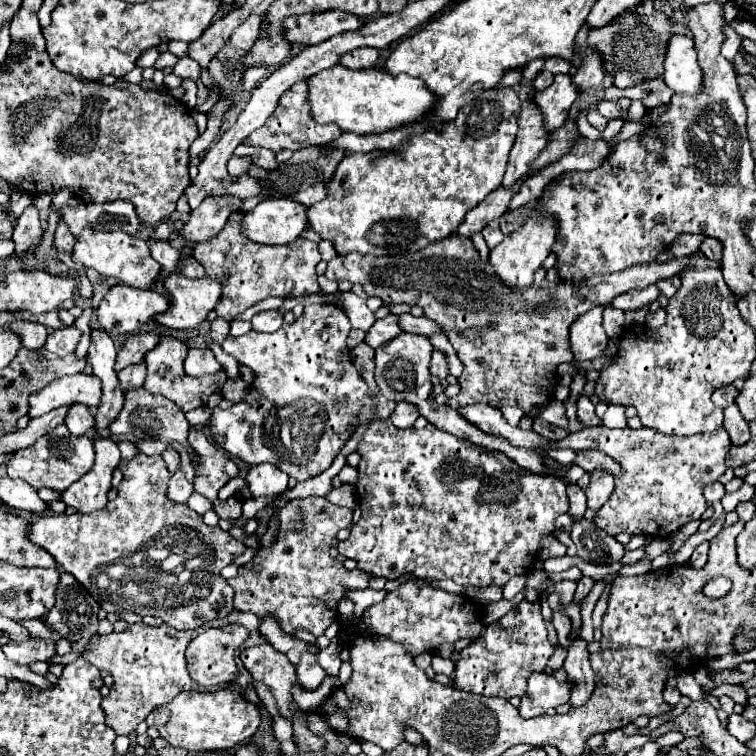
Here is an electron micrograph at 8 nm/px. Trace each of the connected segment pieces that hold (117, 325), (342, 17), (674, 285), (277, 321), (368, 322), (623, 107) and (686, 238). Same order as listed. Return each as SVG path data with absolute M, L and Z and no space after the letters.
M116 284L102 298L96 314L100 326L110 336L128 336L166 310L168 298L156 290L134 290L130 286Z
M326 10L326 14L300 14L284 18L282 34L286 34L286 42L290 44L310 46L346 30L358 30L360 26L362 22L354 14L346 14L344 10Z
M674 276L674 278L664 278L664 280L658 280L656 286L658 286L658 290L660 290L666 298L670 298L670 296L674 296L674 292L680 288L680 278L678 278L678 276Z
M266 310L266 312L254 314L250 322L256 332L276 332L282 326L282 314L276 310Z
M346 292L340 296L338 304L344 308L344 312L348 314L352 328L360 328L360 330L370 330L370 326L376 322L376 316L368 310L366 302L362 298L358 298L354 292Z
M620 98L620 100L606 100L606 102L600 102L598 104L598 112L604 116L604 118L618 118L618 116L626 116L630 108L630 100L626 98Z
M680 234L672 244L670 244L670 250L674 252L676 258L684 258L684 256L690 256L694 252L700 250L700 244L704 242L704 234Z

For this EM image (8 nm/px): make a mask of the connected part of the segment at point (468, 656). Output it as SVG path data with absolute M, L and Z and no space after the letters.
M522 600L500 620L492 622L478 640L470 642L462 650L462 656L456 662L454 686L458 690L484 696L524 696L528 676L532 672L542 672L552 652L554 648L546 638L546 626L540 614L540 604L530 604L528 600Z

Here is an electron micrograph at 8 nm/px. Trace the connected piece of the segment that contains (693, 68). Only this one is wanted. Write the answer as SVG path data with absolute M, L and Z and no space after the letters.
M674 34L668 44L664 62L664 82L676 94L698 94L702 92L704 78L696 60L694 40L688 36Z

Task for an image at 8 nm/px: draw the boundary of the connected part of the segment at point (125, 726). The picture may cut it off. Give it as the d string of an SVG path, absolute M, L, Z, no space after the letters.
M136 622L128 630L116 634L94 634L88 642L88 650L82 654L98 670L106 670L114 678L110 694L102 700L106 712L106 724L116 734L132 734L136 726L156 708L168 704L182 690L196 690L198 684L190 680L184 662L186 632L178 632L166 624L146 626Z

